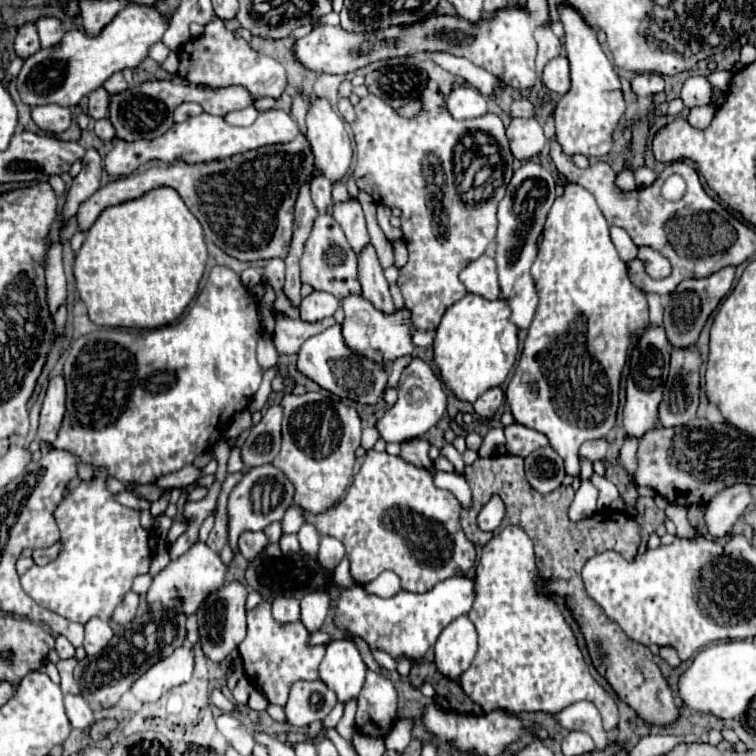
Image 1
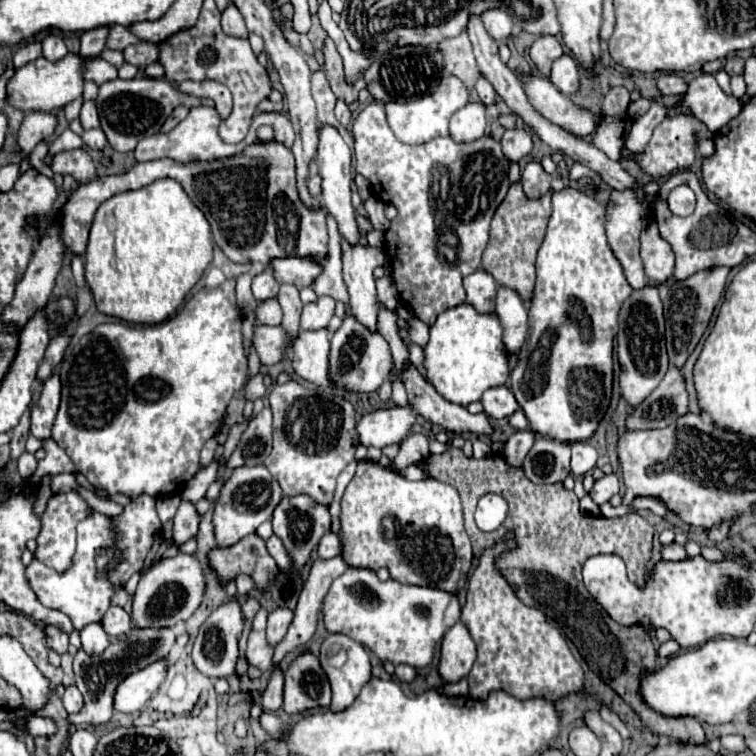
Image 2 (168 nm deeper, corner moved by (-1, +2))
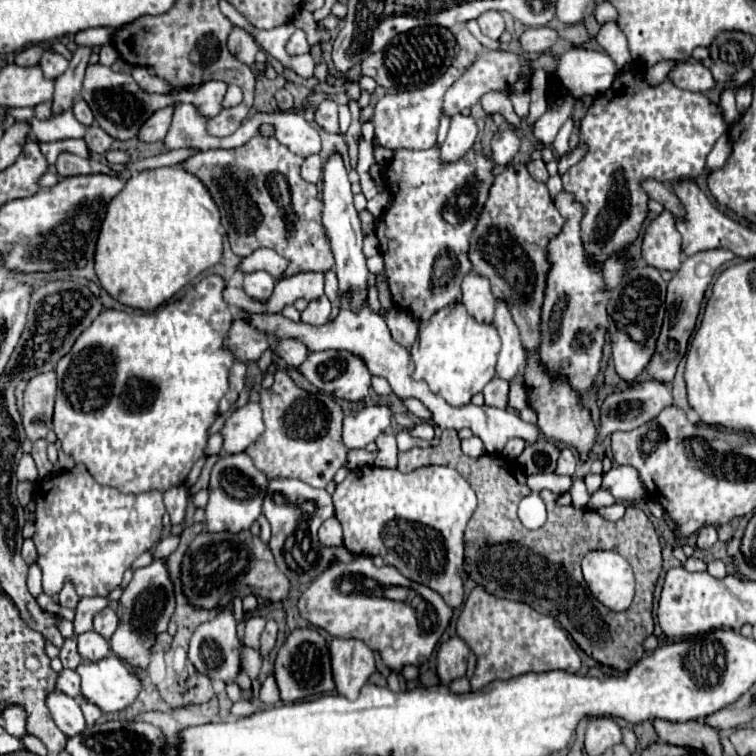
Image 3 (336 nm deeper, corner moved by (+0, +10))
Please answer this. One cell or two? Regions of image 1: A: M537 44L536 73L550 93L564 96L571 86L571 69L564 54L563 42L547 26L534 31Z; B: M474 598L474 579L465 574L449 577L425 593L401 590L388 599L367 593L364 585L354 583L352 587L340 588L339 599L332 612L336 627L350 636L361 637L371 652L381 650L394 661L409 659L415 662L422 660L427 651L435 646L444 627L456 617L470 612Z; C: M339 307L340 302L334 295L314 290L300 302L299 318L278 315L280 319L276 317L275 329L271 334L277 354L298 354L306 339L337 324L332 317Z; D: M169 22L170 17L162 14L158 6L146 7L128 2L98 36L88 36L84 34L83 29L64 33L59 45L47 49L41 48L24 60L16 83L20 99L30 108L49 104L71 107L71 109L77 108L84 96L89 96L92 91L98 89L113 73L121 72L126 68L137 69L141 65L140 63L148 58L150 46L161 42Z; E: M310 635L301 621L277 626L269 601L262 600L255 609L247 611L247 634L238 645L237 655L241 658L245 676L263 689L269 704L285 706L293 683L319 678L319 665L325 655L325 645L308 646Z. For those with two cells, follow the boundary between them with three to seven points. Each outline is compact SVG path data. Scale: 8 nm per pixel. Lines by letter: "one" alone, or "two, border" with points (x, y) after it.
A: two, border (563, 53), (561, 52), (552, 58), (543, 67), (541, 76)
B: one
C: two, border (331, 317), (328, 316), (317, 322), (306, 322), (299, 318)
D: one
E: one

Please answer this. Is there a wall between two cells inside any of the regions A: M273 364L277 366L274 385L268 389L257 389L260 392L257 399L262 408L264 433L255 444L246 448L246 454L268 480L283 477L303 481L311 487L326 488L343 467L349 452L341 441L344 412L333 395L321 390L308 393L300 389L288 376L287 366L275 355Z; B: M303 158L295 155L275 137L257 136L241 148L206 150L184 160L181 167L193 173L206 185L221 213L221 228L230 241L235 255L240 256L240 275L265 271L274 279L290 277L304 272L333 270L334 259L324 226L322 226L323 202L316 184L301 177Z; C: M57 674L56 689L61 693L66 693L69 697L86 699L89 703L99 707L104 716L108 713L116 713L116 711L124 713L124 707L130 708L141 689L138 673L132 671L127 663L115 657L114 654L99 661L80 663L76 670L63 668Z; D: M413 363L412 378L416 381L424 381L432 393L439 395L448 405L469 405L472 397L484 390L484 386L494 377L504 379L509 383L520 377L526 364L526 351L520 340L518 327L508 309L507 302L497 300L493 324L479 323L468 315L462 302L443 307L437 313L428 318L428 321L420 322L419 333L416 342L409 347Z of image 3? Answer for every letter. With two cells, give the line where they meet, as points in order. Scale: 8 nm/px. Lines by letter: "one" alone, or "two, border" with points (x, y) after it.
A: one
B: two, border (241, 258), (261, 246), (271, 248), (287, 260), (282, 274), (283, 277)
C: two, border (75, 670), (80, 678), (80, 697)
D: two, border (494, 324), (500, 339), (500, 349), (494, 367), (495, 376)

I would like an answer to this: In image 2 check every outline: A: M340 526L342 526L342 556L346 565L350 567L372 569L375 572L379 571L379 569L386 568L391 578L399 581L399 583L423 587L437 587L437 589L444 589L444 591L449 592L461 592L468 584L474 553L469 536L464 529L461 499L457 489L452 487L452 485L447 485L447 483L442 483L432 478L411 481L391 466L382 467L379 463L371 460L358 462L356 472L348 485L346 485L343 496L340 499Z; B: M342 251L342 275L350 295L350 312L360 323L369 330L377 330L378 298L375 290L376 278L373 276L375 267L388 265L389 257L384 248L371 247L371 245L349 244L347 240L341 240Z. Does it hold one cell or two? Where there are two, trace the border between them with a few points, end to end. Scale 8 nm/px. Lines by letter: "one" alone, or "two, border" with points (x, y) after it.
A: one
B: one

